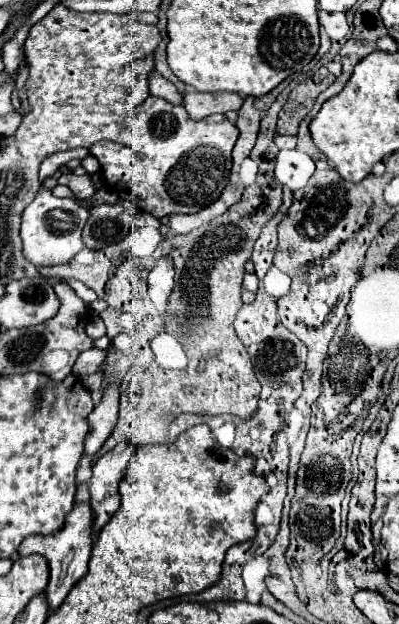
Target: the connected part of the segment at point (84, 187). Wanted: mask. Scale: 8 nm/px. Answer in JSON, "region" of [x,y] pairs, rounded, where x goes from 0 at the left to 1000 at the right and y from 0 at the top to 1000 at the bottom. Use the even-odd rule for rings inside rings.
{"region":[[[163,276],[163,279],[153,279],[148,295],[173,298],[178,308],[183,308],[193,317],[203,317],[203,321],[218,321],[218,317],[238,308],[238,298],[233,298],[233,292],[218,279],[188,282],[188,279],[178,279],[178,276]]]}

